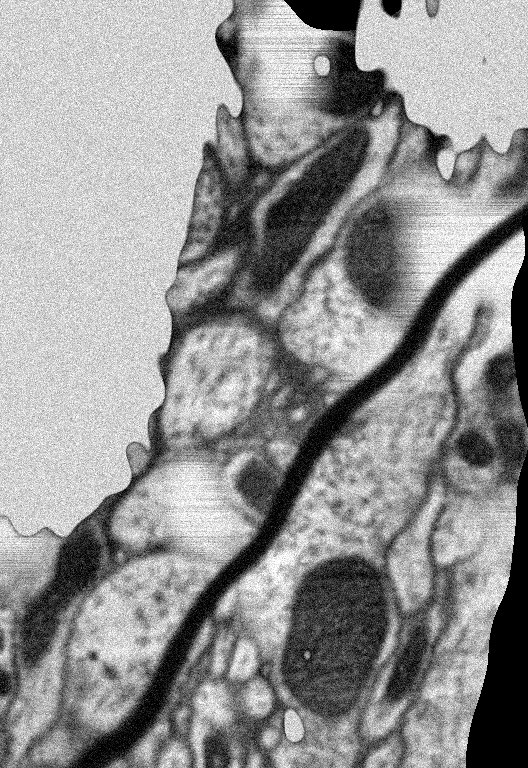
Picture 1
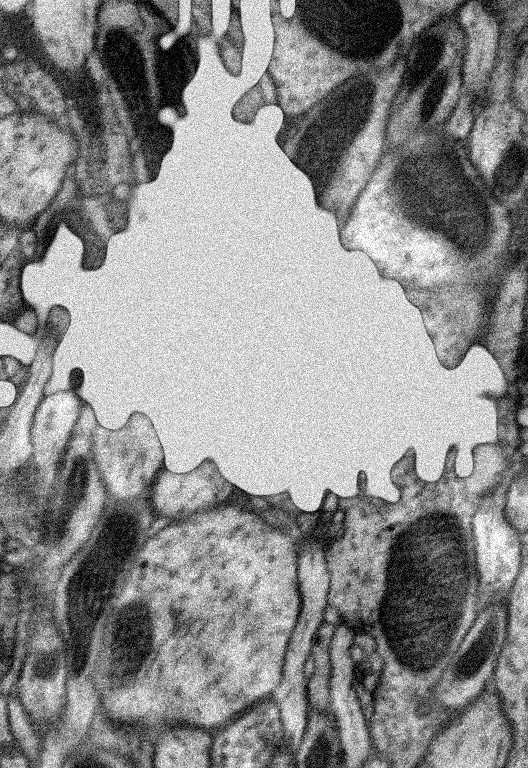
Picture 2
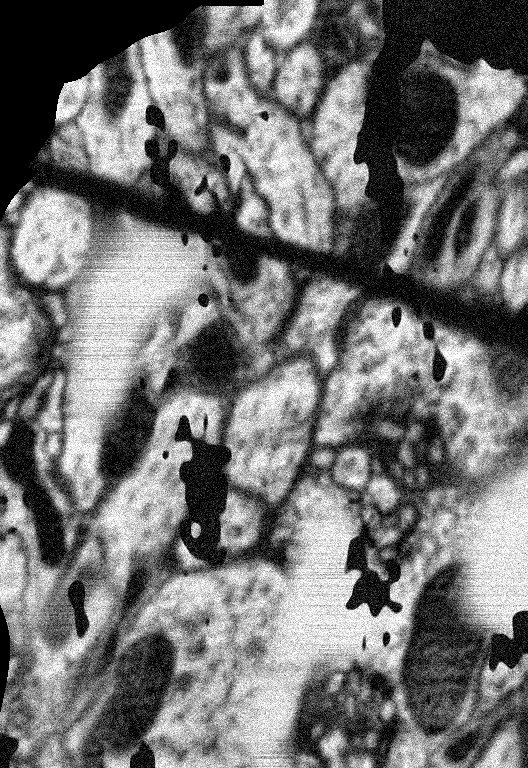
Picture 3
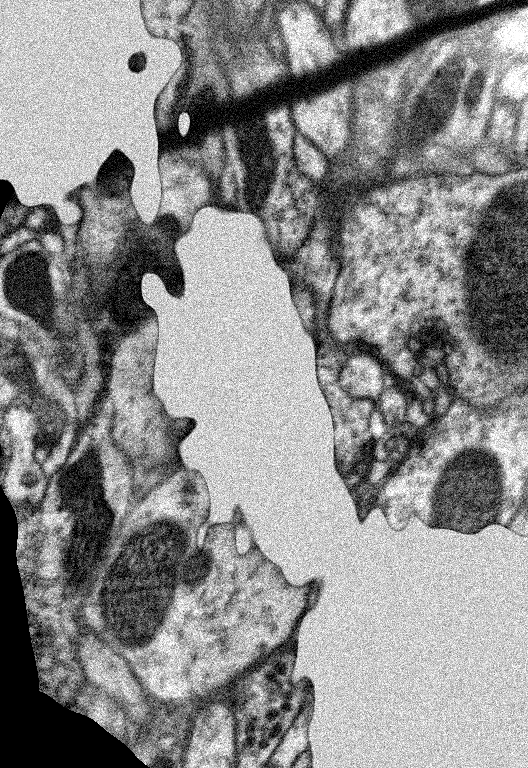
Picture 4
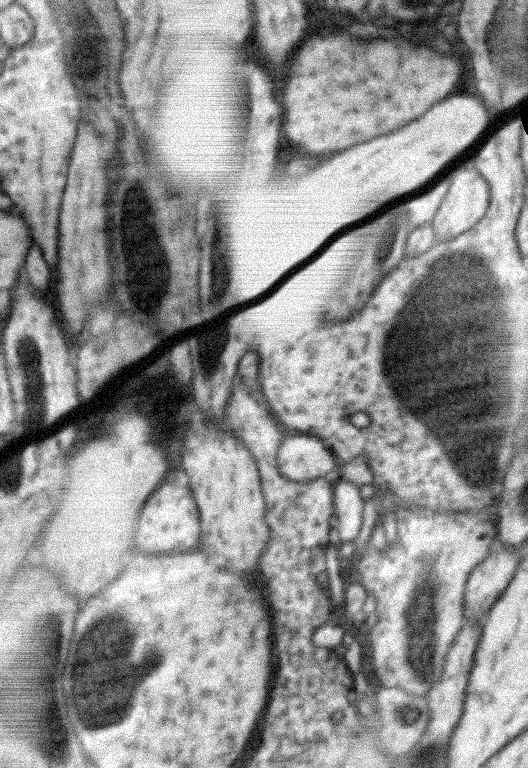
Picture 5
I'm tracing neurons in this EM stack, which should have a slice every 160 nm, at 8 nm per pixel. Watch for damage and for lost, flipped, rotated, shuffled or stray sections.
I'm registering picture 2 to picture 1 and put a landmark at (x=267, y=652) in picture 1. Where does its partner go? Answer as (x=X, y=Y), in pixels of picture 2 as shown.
(x=361, y=614)

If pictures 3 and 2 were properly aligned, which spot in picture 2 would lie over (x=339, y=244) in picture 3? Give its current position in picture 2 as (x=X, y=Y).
(x=296, y=155)

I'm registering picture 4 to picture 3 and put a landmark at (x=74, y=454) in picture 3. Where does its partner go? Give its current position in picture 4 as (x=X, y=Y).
(x=88, y=282)

